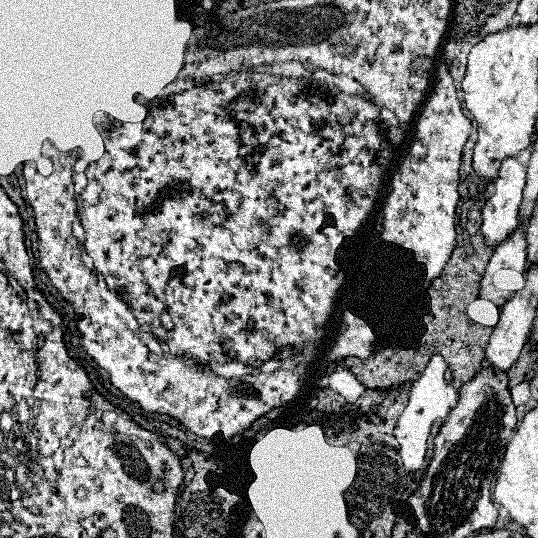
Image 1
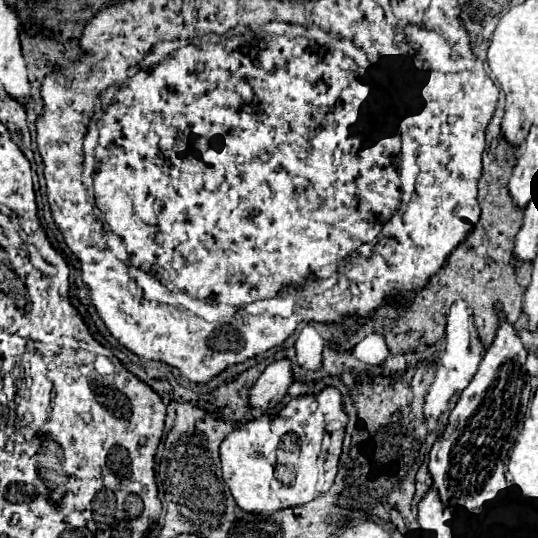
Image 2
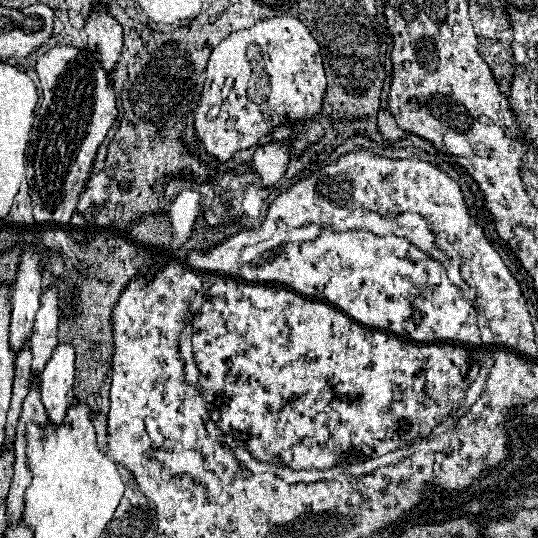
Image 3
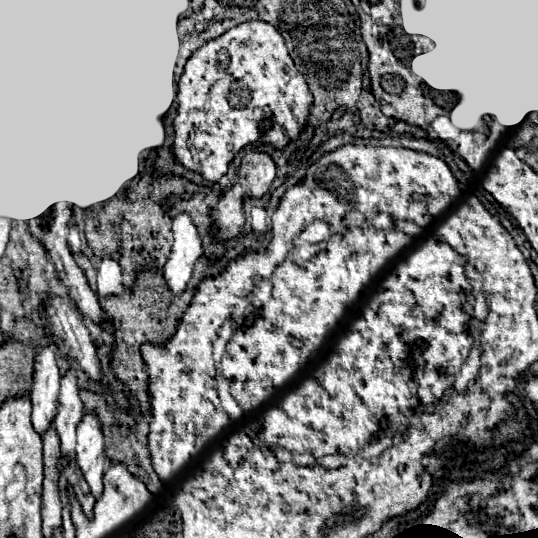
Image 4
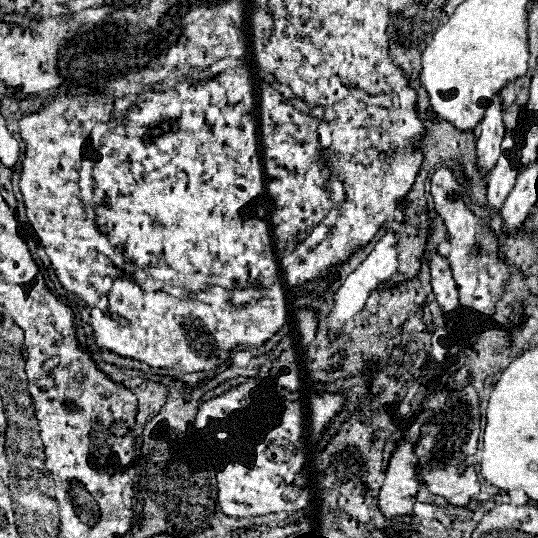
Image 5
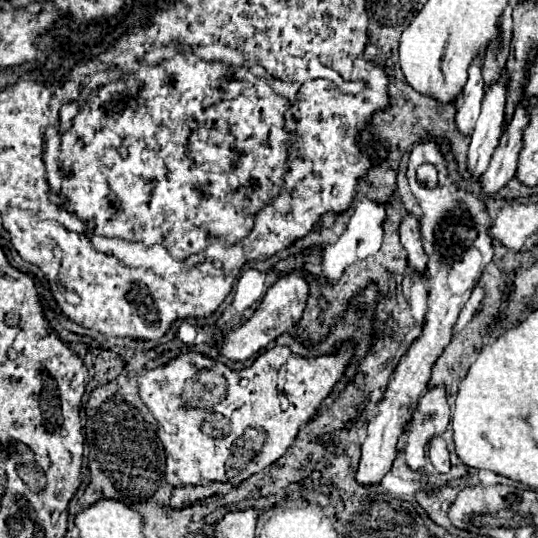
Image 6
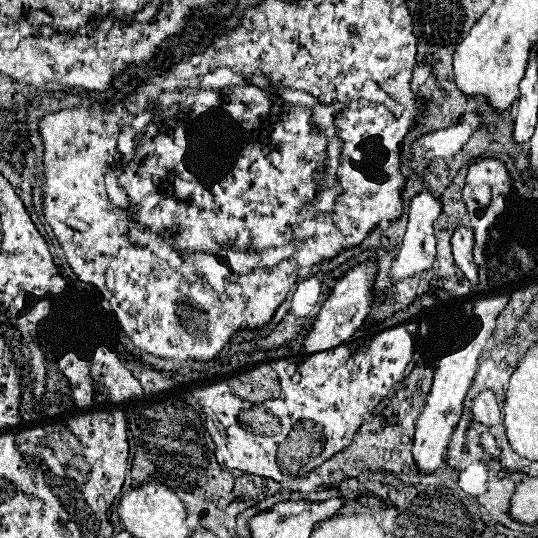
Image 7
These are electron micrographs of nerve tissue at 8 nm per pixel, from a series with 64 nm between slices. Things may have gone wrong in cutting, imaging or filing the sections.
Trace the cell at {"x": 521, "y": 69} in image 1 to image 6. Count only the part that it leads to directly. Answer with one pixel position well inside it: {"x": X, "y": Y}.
{"x": 462, "y": 17}

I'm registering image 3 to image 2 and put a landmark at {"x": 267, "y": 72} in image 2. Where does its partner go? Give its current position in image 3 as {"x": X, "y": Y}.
{"x": 333, "y": 435}

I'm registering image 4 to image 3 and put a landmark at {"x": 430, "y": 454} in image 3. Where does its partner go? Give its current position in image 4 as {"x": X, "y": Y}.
{"x": 449, "y": 427}

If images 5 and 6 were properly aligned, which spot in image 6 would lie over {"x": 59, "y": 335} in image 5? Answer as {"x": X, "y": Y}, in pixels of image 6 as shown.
{"x": 15, "y": 308}

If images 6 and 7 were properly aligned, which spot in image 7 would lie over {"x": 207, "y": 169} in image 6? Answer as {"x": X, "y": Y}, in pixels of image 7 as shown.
{"x": 260, "y": 188}

